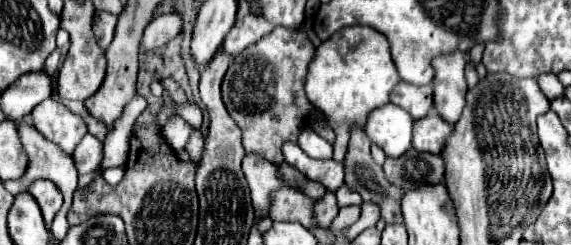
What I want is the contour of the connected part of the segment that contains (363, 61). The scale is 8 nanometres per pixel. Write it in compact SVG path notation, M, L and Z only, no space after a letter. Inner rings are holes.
M349 26L321 42L307 68L305 94L309 102L323 112L335 132L333 160L343 162L347 152L349 130L353 124L365 126L371 110L389 102L389 92L399 82L399 74L389 54L387 38L371 26Z

